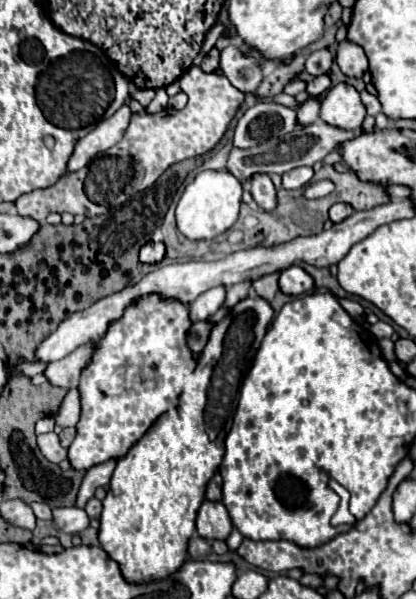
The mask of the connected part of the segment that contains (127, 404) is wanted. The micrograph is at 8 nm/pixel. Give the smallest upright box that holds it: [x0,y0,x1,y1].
[69,293,197,469]

